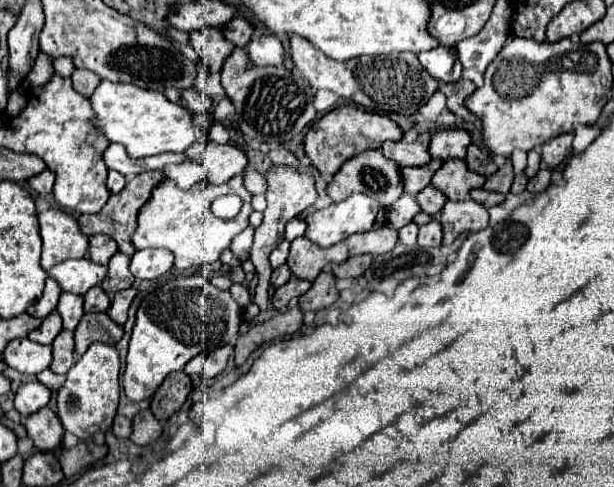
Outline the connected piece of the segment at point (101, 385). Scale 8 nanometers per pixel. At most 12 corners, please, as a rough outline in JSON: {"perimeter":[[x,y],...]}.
{"perimeter":[[94,342],[58,392],[62,426],[80,440],[112,426],[120,358]]}

